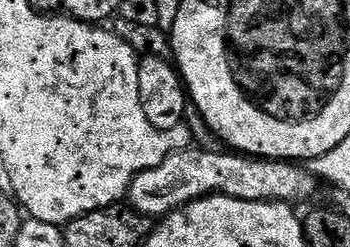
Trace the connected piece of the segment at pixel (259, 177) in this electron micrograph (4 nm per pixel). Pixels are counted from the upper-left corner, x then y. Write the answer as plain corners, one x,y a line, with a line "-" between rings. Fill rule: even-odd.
229,150
222,151
176,151
168,156
160,165
156,165
141,173
130,182
128,192
129,206
141,215
147,217
165,217
179,211
181,207
188,206
192,201
204,198
205,195
227,195
236,197
240,201
264,201
265,203
288,203
299,205
305,199
310,199
318,191
319,180
313,171
294,161
279,161
276,159
259,159
241,153
231,153

